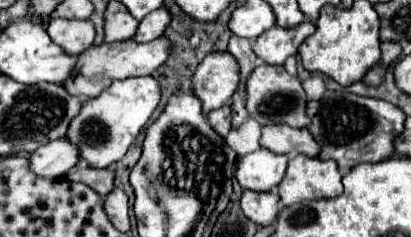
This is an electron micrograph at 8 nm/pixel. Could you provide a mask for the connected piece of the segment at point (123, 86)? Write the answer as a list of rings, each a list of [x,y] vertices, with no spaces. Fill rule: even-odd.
[[[131,77],[115,81],[99,97],[83,101],[81,113],[71,121],[67,137],[79,147],[83,161],[87,161],[91,167],[105,169],[127,153],[137,133],[151,119],[159,101],[161,87],[153,77]]]

